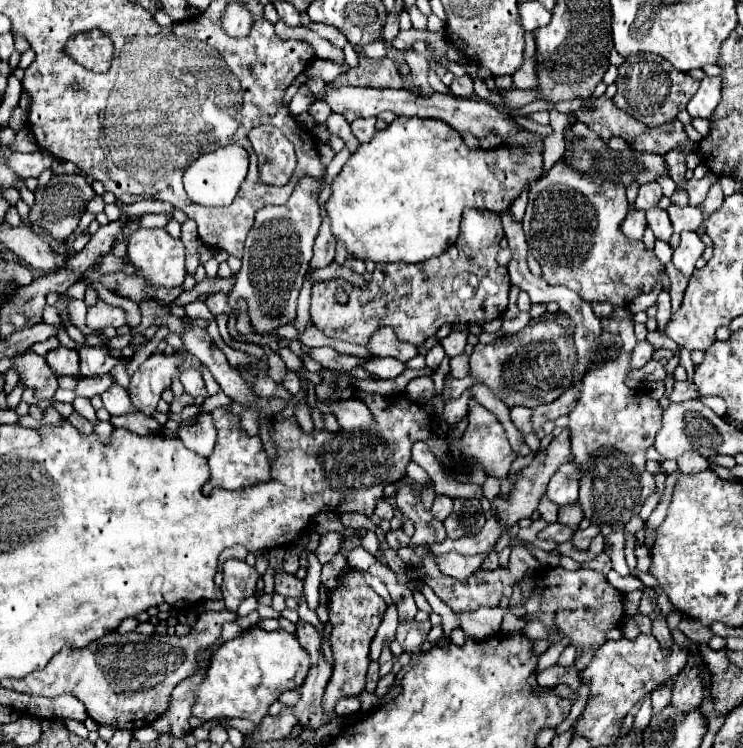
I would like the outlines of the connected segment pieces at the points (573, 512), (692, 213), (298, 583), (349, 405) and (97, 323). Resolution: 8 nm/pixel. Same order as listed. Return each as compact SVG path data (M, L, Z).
M574 504L574 506L562 506L560 512L558 512L558 522L564 524L564 526L568 526L574 532L578 530L578 524L580 524L582 518L584 516L582 516L582 510L580 510L578 504Z
M670 204L668 208L668 214L670 214L670 220L672 220L672 226L674 226L674 234L670 238L670 246L676 248L678 242L680 242L680 232L682 230L692 230L696 232L700 226L702 226L702 212L700 208L694 208L694 206L676 206L676 204Z
M286 572L276 574L276 592L282 594L284 598L286 598L286 596L300 598L302 590L304 590L304 582L302 582L300 578L290 576L290 574L286 574Z
M354 398L332 402L332 414L338 418L338 424L344 430L362 430L374 424L368 406L362 400L354 400Z
M98 300L96 306L88 308L86 314L86 326L88 328L104 328L104 326L114 326L120 328L126 324L126 312L118 306L110 306L104 300Z

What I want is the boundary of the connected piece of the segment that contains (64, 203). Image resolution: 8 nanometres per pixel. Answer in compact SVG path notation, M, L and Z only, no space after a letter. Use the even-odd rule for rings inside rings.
M62 174L62 176L52 176L50 182L36 190L36 204L30 210L30 220L40 222L42 228L46 228L48 234L52 234L58 240L66 240L72 230L78 226L80 216L86 212L86 204L90 198L94 198L94 190L86 184L84 176L80 174Z

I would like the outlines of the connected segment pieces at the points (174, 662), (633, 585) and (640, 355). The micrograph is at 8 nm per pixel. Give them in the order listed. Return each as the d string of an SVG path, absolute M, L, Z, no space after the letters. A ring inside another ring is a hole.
M224 608L220 612L204 610L198 616L198 622L194 624L192 632L184 638L180 636L162 636L162 634L120 634L110 632L94 642L90 642L86 648L64 648L60 654L56 654L44 670L32 672L26 678L12 680L4 678L2 686L32 694L32 696L46 696L56 698L62 694L72 694L78 700L84 702L88 716L98 724L140 724L140 726L112 726L112 728L124 728L124 730L138 730L144 726L150 726L160 714L166 712L170 694L176 688L176 684L192 670L196 670L196 652L200 648L212 646L220 638L220 626L224 622L234 622L236 612Z
M611 570L607 574L607 581L621 593L627 594L638 590L643 594L649 595L656 605L656 595L654 590L651 587L644 585L638 578L632 575L621 576L616 571Z
M639 341L631 354L631 364L635 369L643 367L652 359L654 353L653 346L647 341Z

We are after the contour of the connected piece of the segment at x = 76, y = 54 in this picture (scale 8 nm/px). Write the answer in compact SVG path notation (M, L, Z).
M100 30L76 34L66 42L66 52L92 72L106 72L112 60L112 42Z

